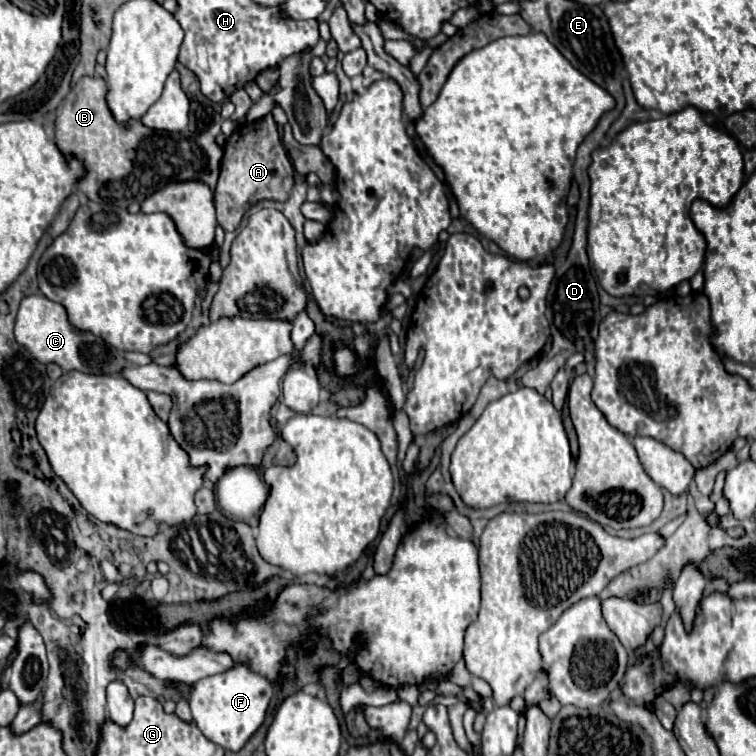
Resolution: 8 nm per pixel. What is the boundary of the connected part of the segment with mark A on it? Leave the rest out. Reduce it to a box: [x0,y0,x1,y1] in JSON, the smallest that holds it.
[214,113,294,231]

